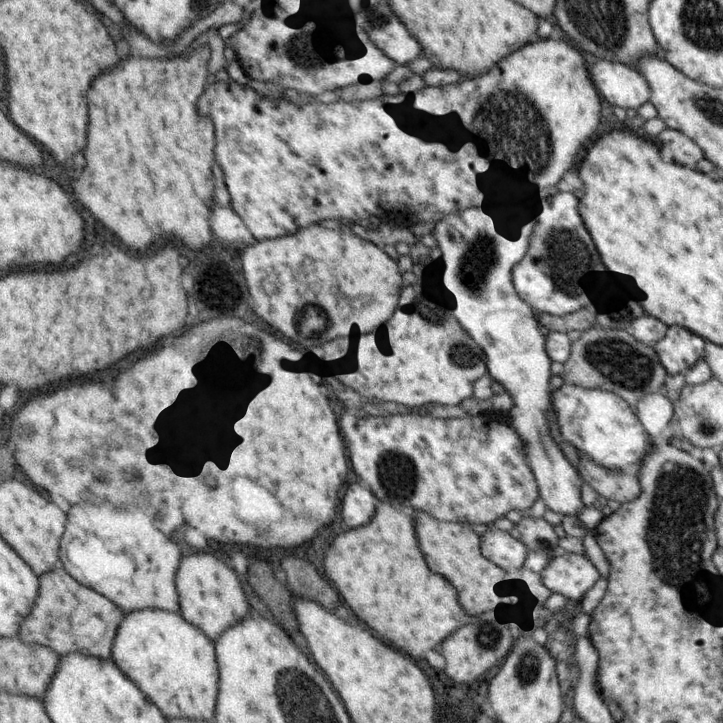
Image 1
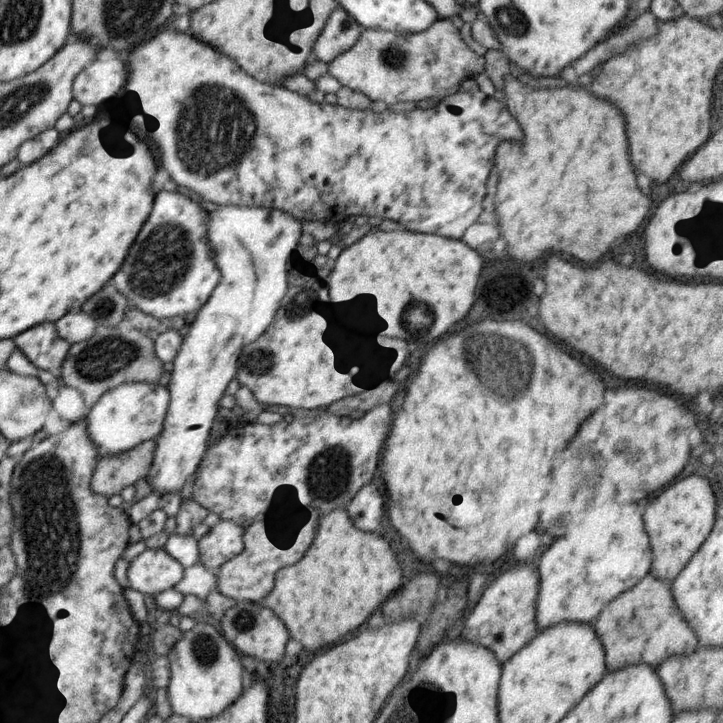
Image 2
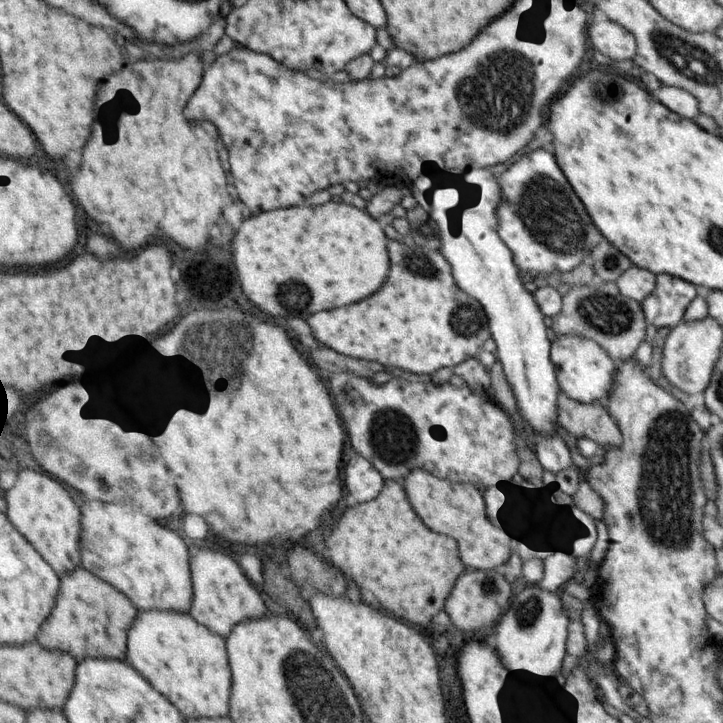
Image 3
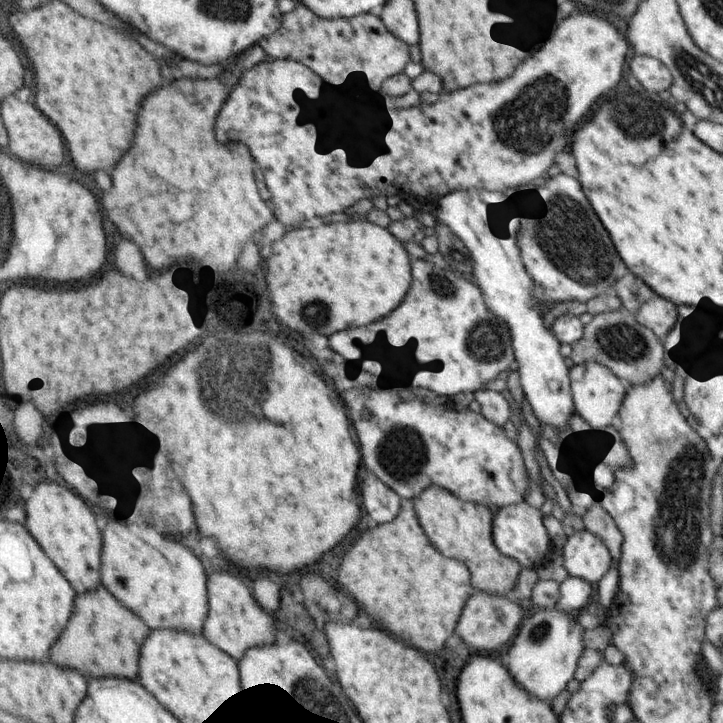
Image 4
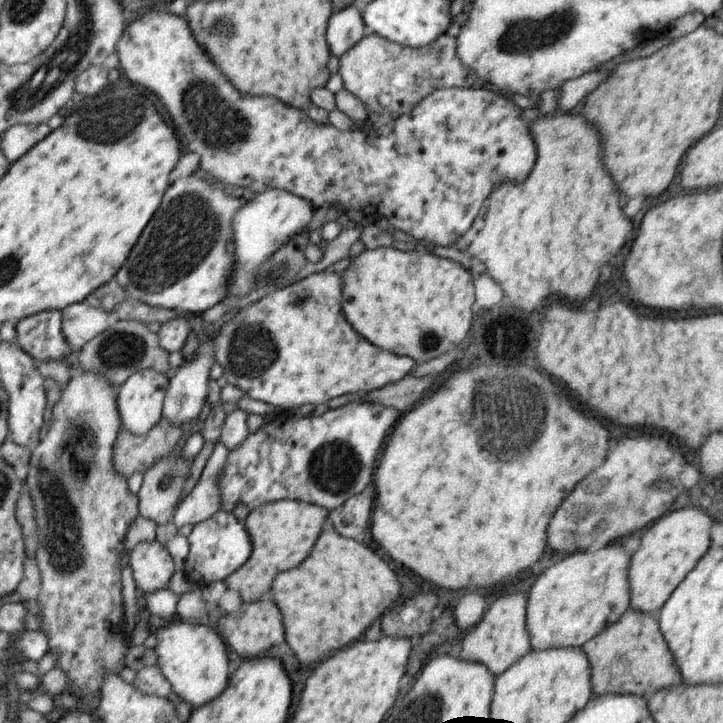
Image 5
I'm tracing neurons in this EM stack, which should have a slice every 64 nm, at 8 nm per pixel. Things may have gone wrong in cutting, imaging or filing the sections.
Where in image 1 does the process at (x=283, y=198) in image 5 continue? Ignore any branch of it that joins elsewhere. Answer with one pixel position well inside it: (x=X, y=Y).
(x=480, y=248)

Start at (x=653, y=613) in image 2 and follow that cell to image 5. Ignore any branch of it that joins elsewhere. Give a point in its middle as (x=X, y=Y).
(x=630, y=659)

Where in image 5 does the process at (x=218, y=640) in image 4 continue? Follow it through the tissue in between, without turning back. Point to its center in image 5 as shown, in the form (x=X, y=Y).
(x=500, y=637)

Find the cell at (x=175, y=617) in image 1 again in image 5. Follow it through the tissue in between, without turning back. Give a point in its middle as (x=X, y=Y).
(x=543, y=690)

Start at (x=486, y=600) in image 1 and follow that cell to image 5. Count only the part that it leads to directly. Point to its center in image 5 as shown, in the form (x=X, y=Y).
(x=281, y=535)

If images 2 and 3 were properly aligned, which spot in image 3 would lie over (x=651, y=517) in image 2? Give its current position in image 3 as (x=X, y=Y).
(x=66, y=500)

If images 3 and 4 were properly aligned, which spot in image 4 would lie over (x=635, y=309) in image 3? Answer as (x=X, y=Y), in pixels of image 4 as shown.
(x=659, y=340)

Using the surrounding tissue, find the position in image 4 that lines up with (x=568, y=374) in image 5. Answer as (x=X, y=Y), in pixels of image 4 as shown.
(x=171, y=354)

